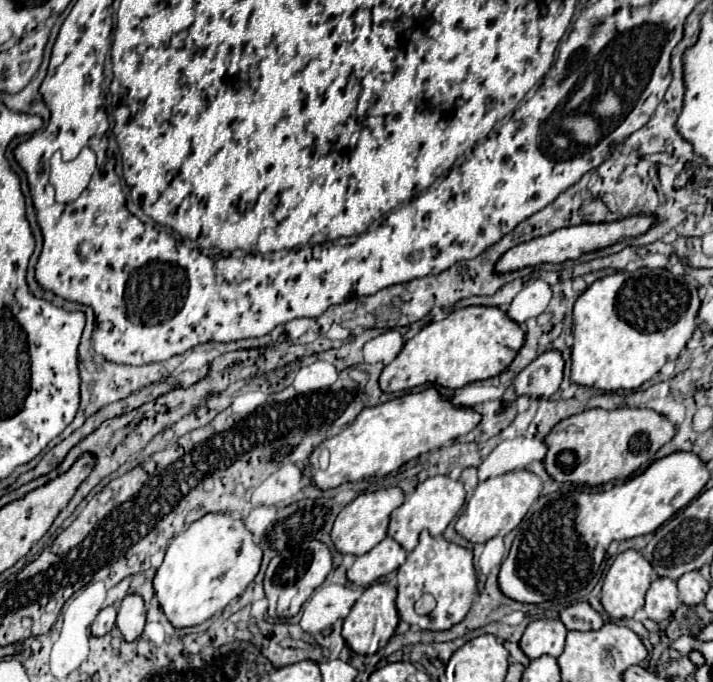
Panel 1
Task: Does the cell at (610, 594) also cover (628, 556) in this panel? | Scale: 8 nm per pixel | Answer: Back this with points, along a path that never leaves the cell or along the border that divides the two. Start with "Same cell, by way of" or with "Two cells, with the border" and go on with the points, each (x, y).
Same cell, by way of (621, 589)

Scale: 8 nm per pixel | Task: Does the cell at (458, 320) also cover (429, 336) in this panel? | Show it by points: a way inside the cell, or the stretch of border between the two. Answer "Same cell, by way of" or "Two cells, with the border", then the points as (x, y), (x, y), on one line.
Same cell, by way of (440, 341)

